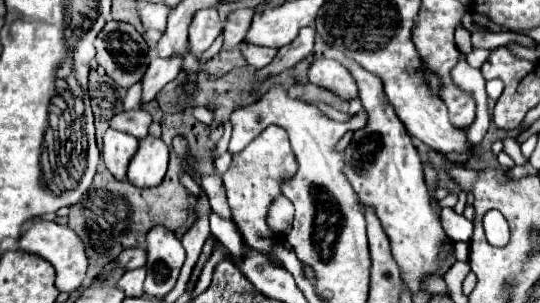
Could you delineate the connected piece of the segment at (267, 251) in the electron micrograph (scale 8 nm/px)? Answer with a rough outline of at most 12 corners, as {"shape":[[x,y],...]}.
{"shape":[[269,126],[221,176],[247,248],[275,266],[265,216],[297,162]]}

